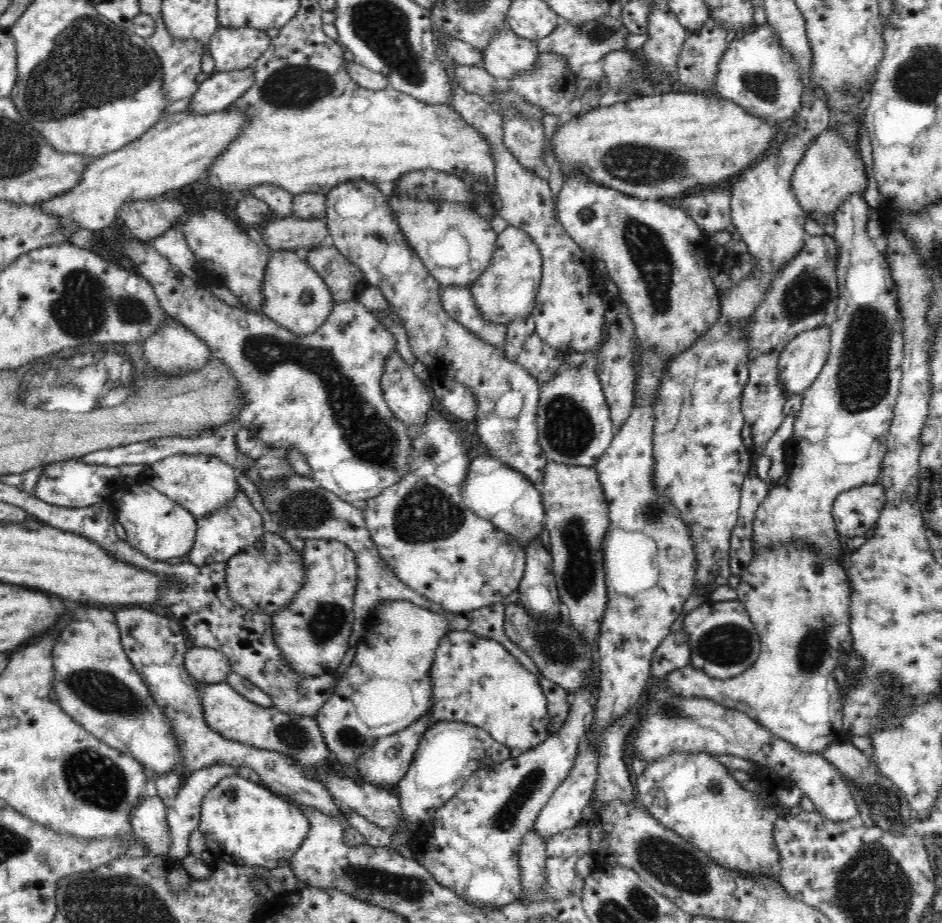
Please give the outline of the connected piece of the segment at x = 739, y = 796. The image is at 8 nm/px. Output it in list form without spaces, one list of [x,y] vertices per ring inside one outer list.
[[[706,751],[669,754],[658,760],[649,762],[644,771],[636,777],[634,781],[637,798],[639,799],[639,802],[645,806],[648,812],[650,812],[654,818],[658,819],[658,821],[662,823],[662,826],[674,830],[676,834],[682,836],[682,838],[686,839],[689,843],[692,843],[692,845],[696,845],[703,853],[712,857],[718,865],[732,871],[738,871],[738,873],[750,875],[750,877],[762,877],[766,875],[768,878],[774,878],[774,881],[779,881],[779,870],[781,869],[781,866],[779,865],[779,850],[773,839],[774,822],[776,822],[776,818],[778,818],[778,806],[774,806],[774,808],[766,807],[766,803],[764,803],[760,797],[756,797],[753,792],[744,789],[744,787],[738,783],[738,780],[734,778],[734,775],[730,773],[730,769],[718,761],[716,755]]]

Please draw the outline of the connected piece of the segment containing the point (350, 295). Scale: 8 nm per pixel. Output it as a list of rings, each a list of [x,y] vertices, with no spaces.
[[[331,243],[310,249],[305,261],[328,285],[336,303],[358,300],[368,285],[358,266],[340,254]]]

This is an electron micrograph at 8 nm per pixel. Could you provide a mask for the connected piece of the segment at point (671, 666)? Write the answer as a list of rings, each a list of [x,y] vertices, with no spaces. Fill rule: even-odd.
[[[680,630],[670,633],[665,642],[660,643],[651,658],[651,676],[665,677],[670,671],[691,664],[691,648],[687,634]]]

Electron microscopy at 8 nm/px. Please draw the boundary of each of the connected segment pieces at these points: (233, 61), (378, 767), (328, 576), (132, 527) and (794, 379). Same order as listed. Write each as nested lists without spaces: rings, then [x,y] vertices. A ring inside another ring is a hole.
[[[219,26],[210,40],[209,53],[215,60],[216,72],[244,70],[255,64],[270,42],[266,31],[252,26],[234,29],[220,29]]]
[[[432,709],[427,710],[419,719],[416,719],[414,724],[410,724],[408,728],[404,728],[404,730],[400,730],[400,732],[390,736],[378,738],[374,746],[368,752],[364,752],[358,758],[358,762],[356,762],[357,770],[359,770],[359,774],[361,774],[363,780],[380,788],[384,785],[391,786],[392,784],[398,784],[409,769],[410,763],[414,760],[420,739],[433,724],[430,721],[432,720],[432,716],[434,716]]]
[[[308,539],[300,551],[300,555],[306,565],[305,584],[303,590],[299,591],[299,594],[286,608],[282,608],[280,612],[276,612],[272,616],[274,643],[282,653],[282,661],[286,661],[288,667],[294,669],[298,676],[299,674],[322,676],[336,671],[350,646],[349,638],[355,619],[353,600],[357,586],[358,565],[354,551],[350,550],[346,544],[334,539]]]
[[[150,484],[128,485],[123,496],[112,502],[118,528],[126,544],[155,561],[186,558],[197,533],[197,519]]]
[[[830,327],[805,330],[792,338],[778,358],[778,377],[788,395],[802,394],[820,374],[831,349]]]

